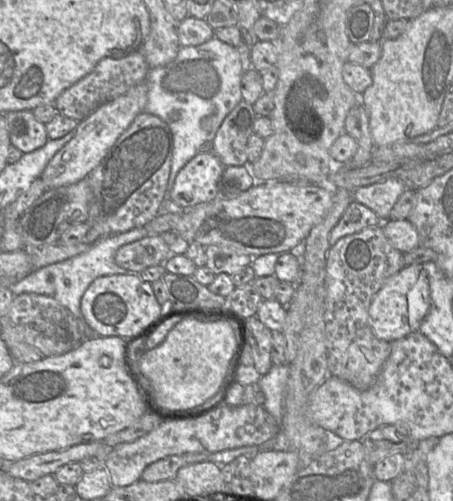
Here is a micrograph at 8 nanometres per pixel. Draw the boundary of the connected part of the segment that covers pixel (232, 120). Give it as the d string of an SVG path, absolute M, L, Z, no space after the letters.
M241 100L225 117L213 140L213 153L225 166L249 165L247 144L254 134L257 114L253 105Z

